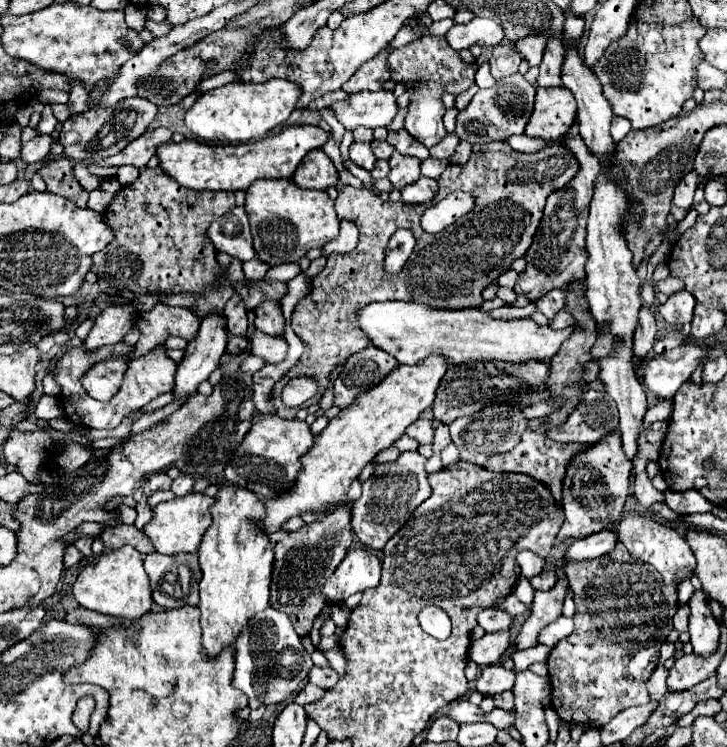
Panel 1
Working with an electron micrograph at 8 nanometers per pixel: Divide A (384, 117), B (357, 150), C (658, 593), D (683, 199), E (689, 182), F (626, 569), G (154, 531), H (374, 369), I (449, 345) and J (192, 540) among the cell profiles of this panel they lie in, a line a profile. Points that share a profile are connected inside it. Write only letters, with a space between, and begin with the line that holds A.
A
B
C F
D E
G J
H
I

